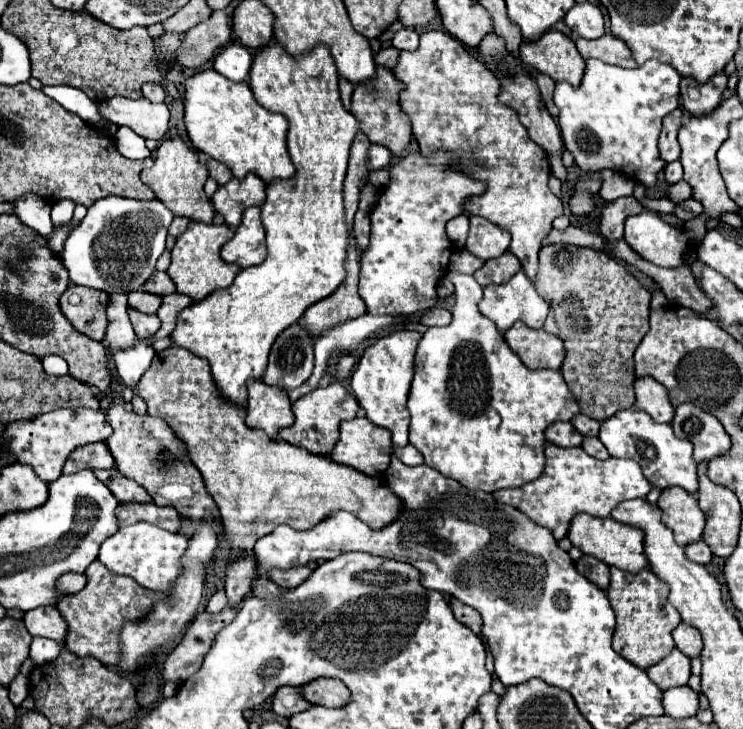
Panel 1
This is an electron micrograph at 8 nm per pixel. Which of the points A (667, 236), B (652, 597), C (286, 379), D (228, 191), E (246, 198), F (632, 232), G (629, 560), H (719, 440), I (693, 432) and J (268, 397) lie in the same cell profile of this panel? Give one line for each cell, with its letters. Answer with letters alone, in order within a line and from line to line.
A F
B
C
D E
G
H I
J

